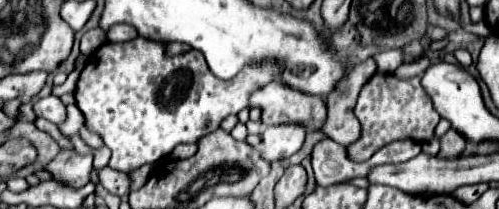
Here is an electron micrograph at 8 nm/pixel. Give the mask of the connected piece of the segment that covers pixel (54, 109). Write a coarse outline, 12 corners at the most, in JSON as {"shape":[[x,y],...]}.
{"shape":[[57,96],[35,102],[35,114],[57,126],[67,118]]}

